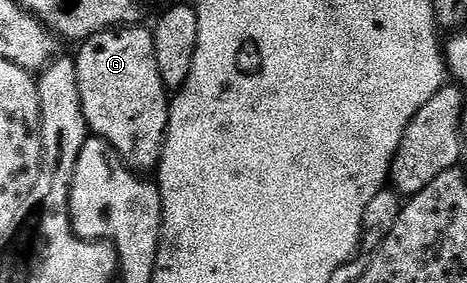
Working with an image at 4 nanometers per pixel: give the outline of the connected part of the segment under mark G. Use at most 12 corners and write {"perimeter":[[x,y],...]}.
{"perimeter":[[153,31],[92,35],[75,55],[90,132],[128,167],[161,162],[171,95]]}

